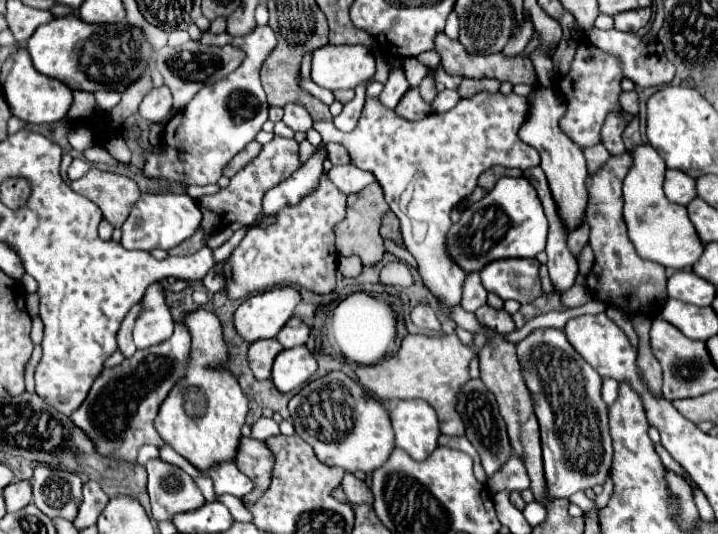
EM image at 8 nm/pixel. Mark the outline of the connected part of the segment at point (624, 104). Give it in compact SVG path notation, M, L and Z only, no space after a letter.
M635 90L623 91L619 97L620 106L622 109L633 115L637 115L639 112L639 101L638 95Z

